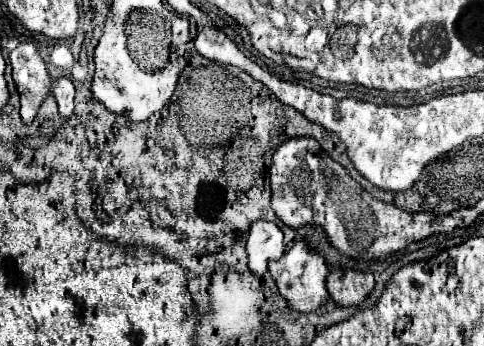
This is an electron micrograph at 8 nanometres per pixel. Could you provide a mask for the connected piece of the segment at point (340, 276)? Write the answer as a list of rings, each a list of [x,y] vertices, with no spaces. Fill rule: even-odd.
[[[332,267],[326,279],[330,297],[338,305],[358,305],[374,287],[372,271],[354,271]]]

